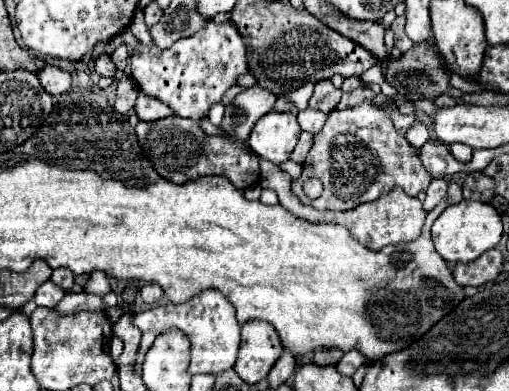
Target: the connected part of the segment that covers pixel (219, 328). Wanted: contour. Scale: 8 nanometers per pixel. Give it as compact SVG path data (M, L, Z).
M215 291L203 293L199 297L193 297L187 303L167 303L159 305L155 309L137 313L133 323L141 329L141 332L156 331L164 333L169 327L177 327L183 331L189 341L191 341L191 363L189 363L189 373L209 373L209 375L219 375L227 369L231 369L237 361L237 351L239 351L239 323L235 319L235 311L231 309L231 303Z

